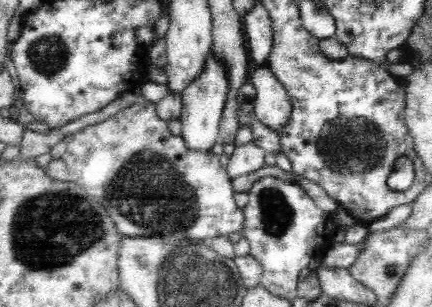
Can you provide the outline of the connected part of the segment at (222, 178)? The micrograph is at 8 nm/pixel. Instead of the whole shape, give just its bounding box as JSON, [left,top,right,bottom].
[61,96,246,243]

